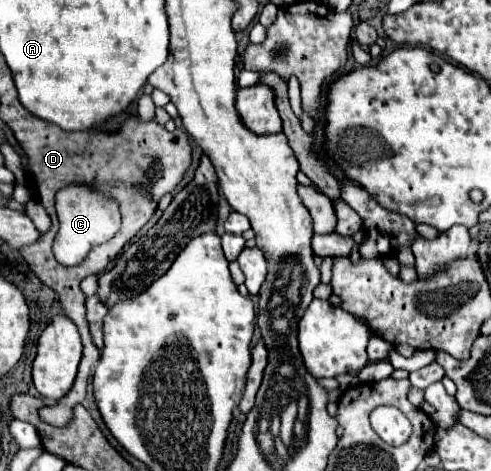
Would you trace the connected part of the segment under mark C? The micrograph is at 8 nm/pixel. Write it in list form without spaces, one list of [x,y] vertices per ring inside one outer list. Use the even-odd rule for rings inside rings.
[[[86,186],[62,188],[56,194],[56,214],[60,228],[54,238],[54,256],[64,266],[80,264],[94,246],[108,242],[120,230],[120,212],[116,208],[116,202]]]

